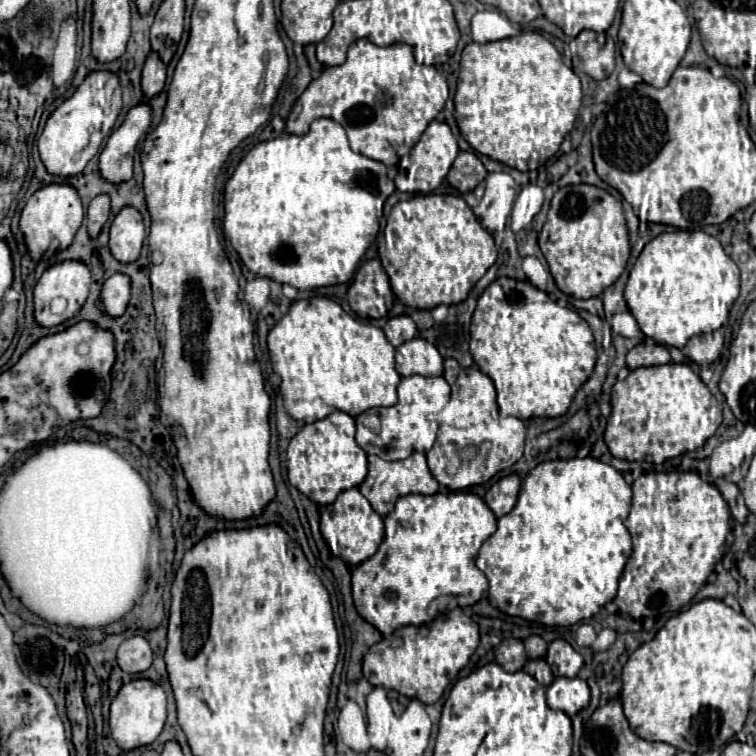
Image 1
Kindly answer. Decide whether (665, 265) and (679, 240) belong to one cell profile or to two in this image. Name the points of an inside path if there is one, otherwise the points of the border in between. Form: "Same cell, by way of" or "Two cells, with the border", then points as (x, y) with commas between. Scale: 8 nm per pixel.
Same cell, by way of (658, 256), (673, 236)

